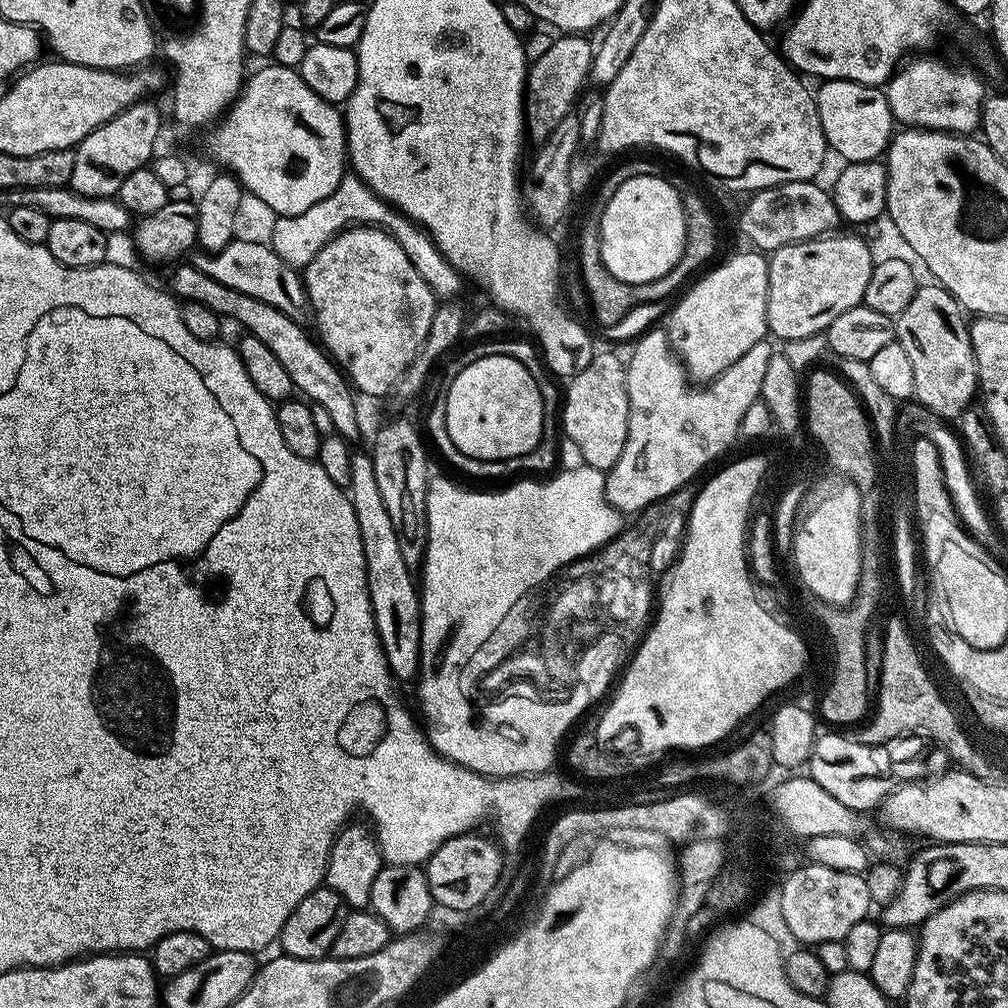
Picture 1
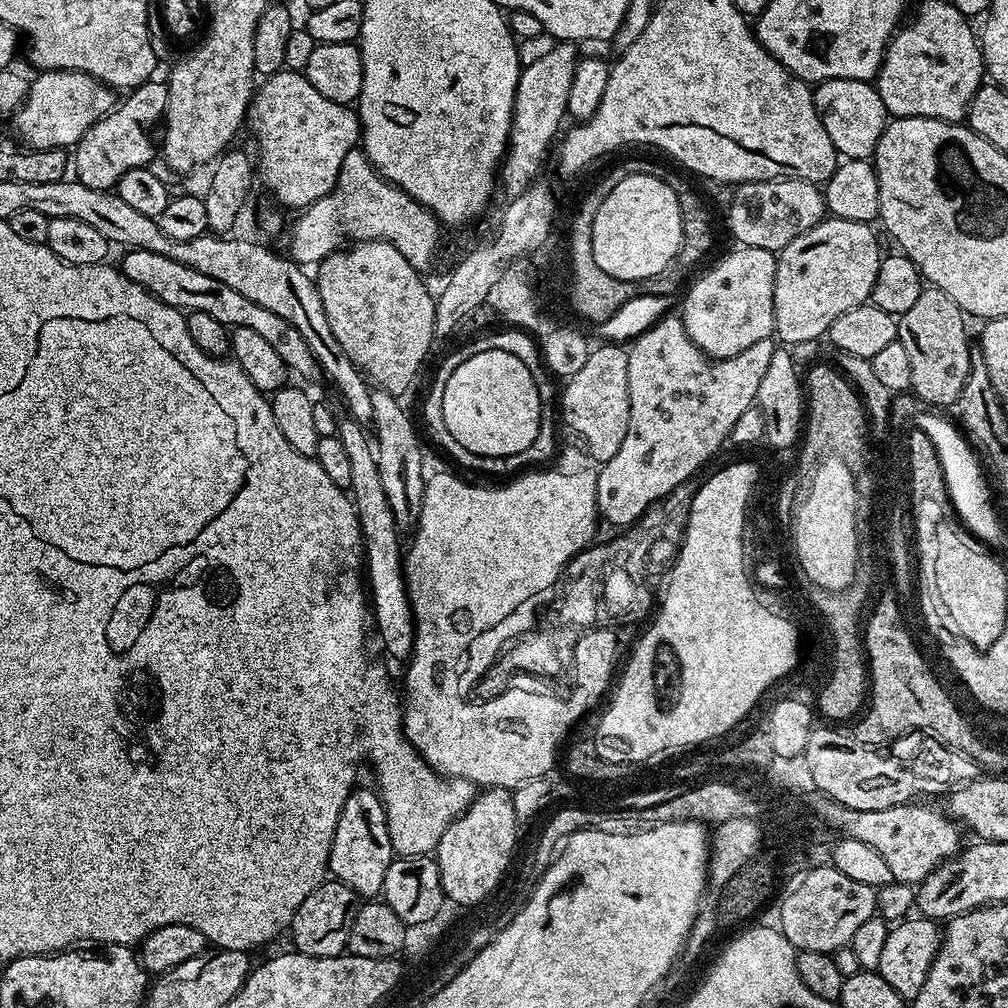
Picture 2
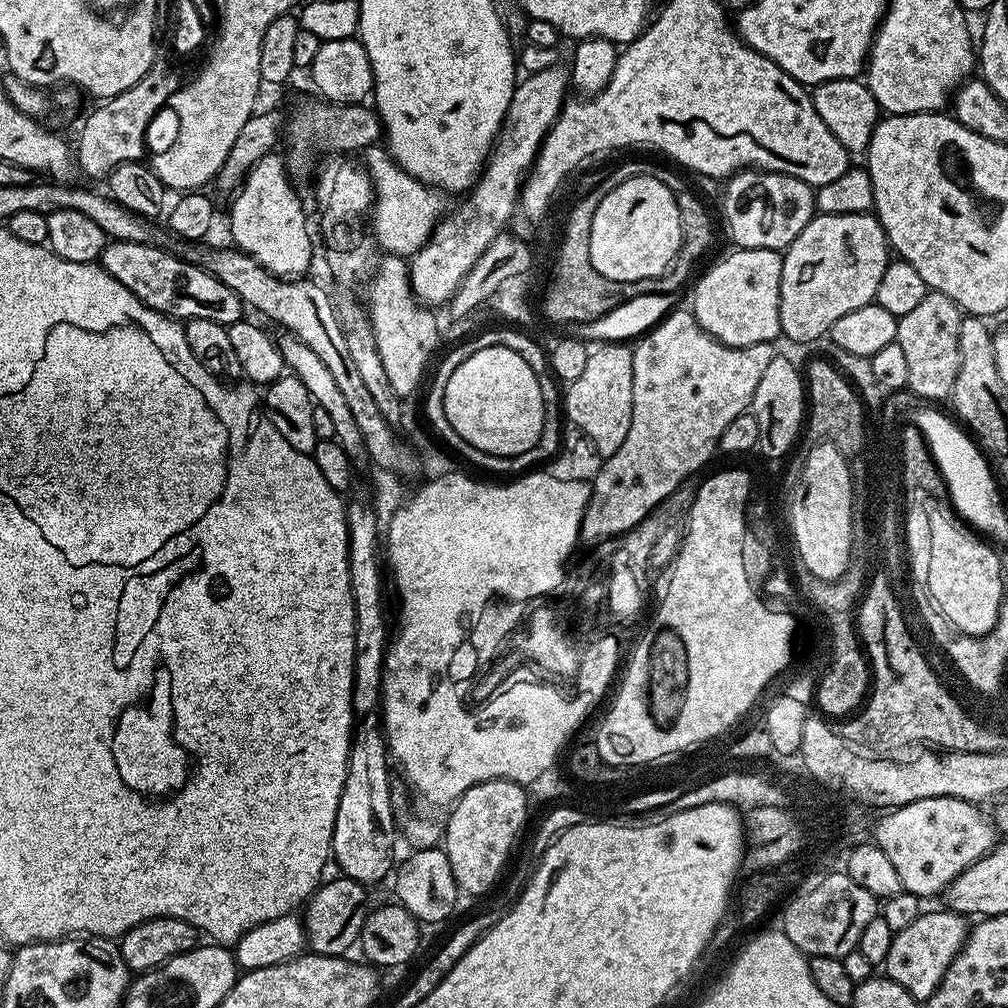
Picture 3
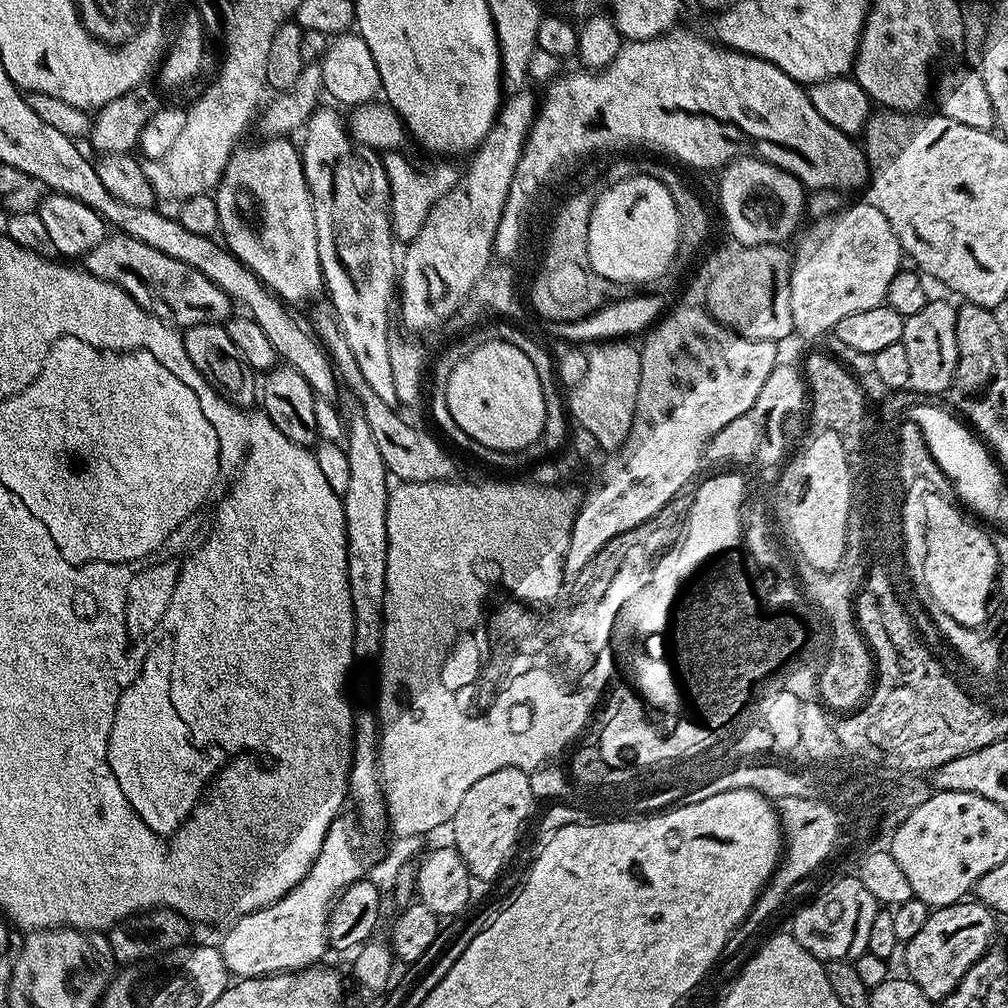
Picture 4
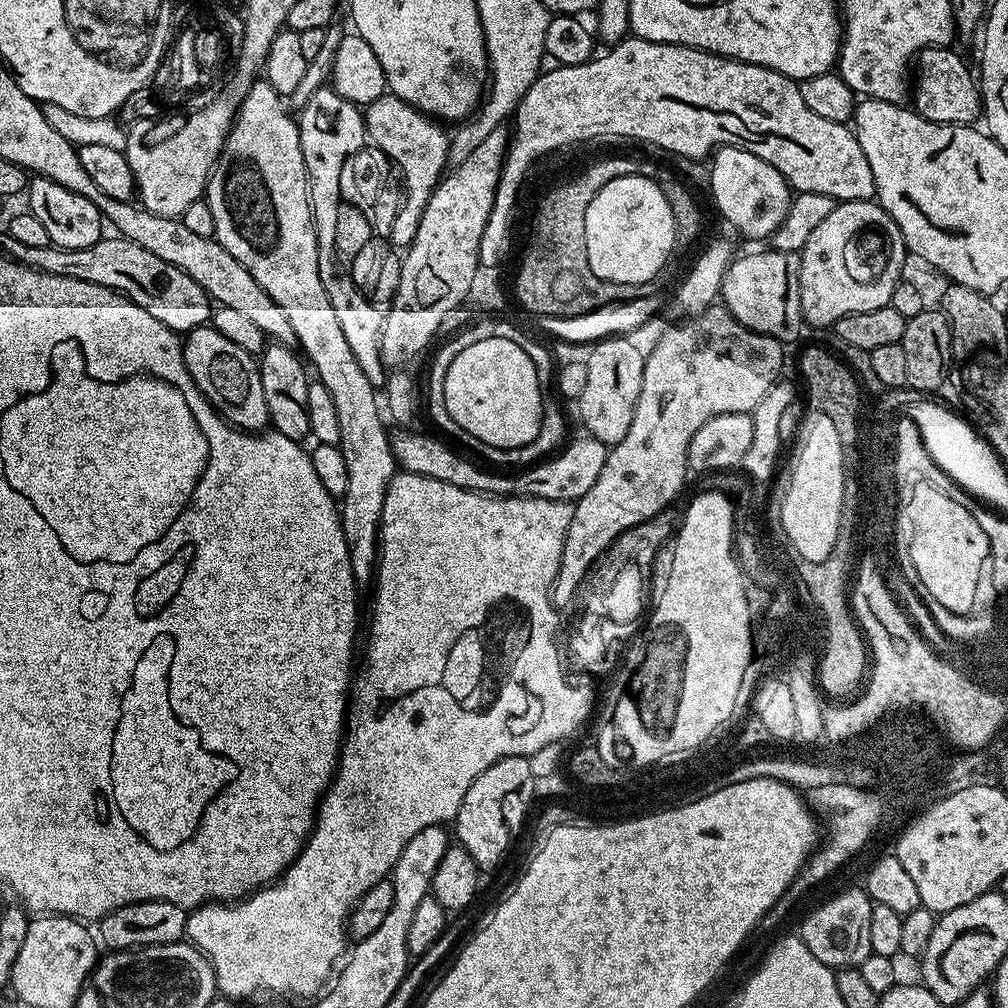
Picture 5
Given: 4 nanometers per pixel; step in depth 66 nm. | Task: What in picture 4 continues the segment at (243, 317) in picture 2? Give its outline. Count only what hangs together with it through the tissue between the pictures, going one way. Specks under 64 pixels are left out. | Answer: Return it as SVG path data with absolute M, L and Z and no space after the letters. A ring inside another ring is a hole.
M125 232L105 235L94 250L82 257L82 267L85 272L117 284L137 306L180 330L199 324L223 325L234 312L233 301L206 274L186 262L178 262L178 258L162 254L162 250L154 250L154 246L146 246L146 242L138 242L138 238Z

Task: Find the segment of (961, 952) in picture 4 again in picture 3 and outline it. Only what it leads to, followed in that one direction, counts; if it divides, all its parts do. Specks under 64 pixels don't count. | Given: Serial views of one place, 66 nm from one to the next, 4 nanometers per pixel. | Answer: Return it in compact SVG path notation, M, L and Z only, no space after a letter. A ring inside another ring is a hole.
M921 911L920 916L905 929L896 930L890 942L890 954L886 954L882 965L883 975L910 990L913 998L921 1002L927 1002L934 990L938 990L946 970L962 950L970 931L969 917L958 912L939 911Z

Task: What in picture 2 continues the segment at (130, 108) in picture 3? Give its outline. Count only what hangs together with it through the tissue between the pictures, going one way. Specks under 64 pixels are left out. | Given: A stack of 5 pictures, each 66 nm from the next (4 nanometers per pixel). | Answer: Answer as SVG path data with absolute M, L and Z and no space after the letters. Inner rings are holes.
M153 78L131 89L111 112L94 122L74 146L74 176L94 190L112 190L126 174L126 170L149 167L152 160L152 140L148 135L156 119L165 115L168 106L168 85L163 79Z

